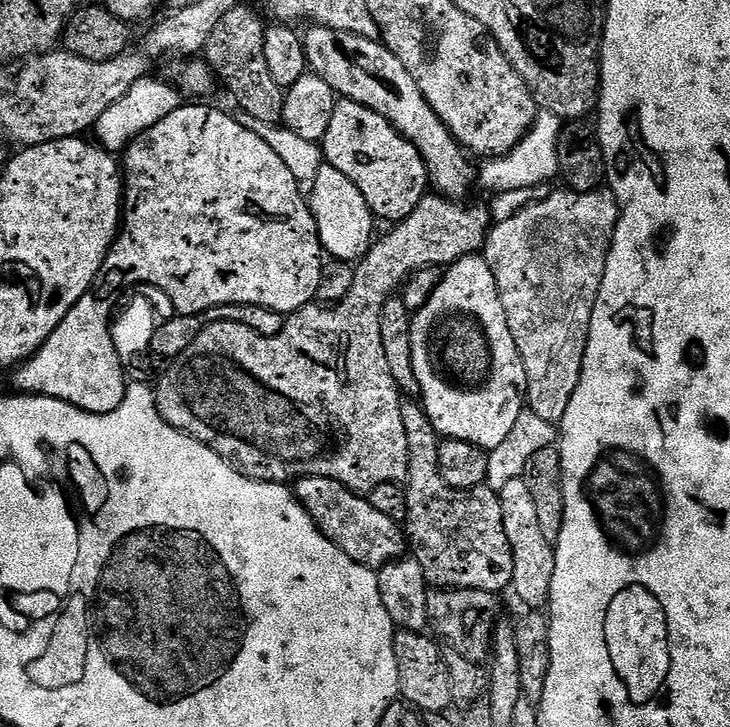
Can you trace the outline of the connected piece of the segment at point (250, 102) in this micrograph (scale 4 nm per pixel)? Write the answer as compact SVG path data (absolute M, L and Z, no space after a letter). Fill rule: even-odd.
M249 5L235 7L225 14L210 34L202 56L212 68L215 79L228 87L228 92L240 103L243 111L261 119L262 122L279 125L284 118L285 89L274 82L266 62L265 21Z

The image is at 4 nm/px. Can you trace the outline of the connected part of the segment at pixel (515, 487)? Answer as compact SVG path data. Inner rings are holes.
M523 478L507 482L498 493L502 502L502 518L506 526L506 538L514 554L514 578L511 591L525 604L528 610L540 610L547 605L550 586L554 578L554 558L556 549L553 541L542 534L538 526L538 514L534 507L534 498L530 498L530 486Z

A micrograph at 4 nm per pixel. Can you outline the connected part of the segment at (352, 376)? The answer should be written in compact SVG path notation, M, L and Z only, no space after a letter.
M425 194L418 202L415 210L405 220L399 221L384 237L377 239L369 248L368 253L355 265L354 282L349 293L331 306L321 306L313 302L291 313L284 321L284 329L277 336L263 336L250 326L223 320L208 324L190 342L187 350L180 355L164 372L164 377L154 384L156 393L156 408L160 417L167 424L174 426L179 432L193 436L198 442L208 445L220 455L223 460L239 468L244 476L252 480L262 480L265 484L283 484L295 482L302 476L321 476L338 481L351 492L367 494L374 490L374 486L383 484L400 484L408 479L408 447L406 446L406 429L402 427L402 393L390 374L390 366L386 363L386 350L382 350L382 310L388 300L393 299L401 291L402 285L413 272L419 268L440 268L461 260L463 256L479 253L484 247L484 241L490 235L489 209L463 208L465 205L459 200L450 200L439 194Z

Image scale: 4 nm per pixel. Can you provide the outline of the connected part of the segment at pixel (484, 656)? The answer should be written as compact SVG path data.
M441 588L429 591L428 622L431 631L445 645L448 643L447 647L451 651L462 654L467 660L473 660L475 664L483 665L489 659L494 629L501 619L500 599L501 597L495 592L469 588Z

